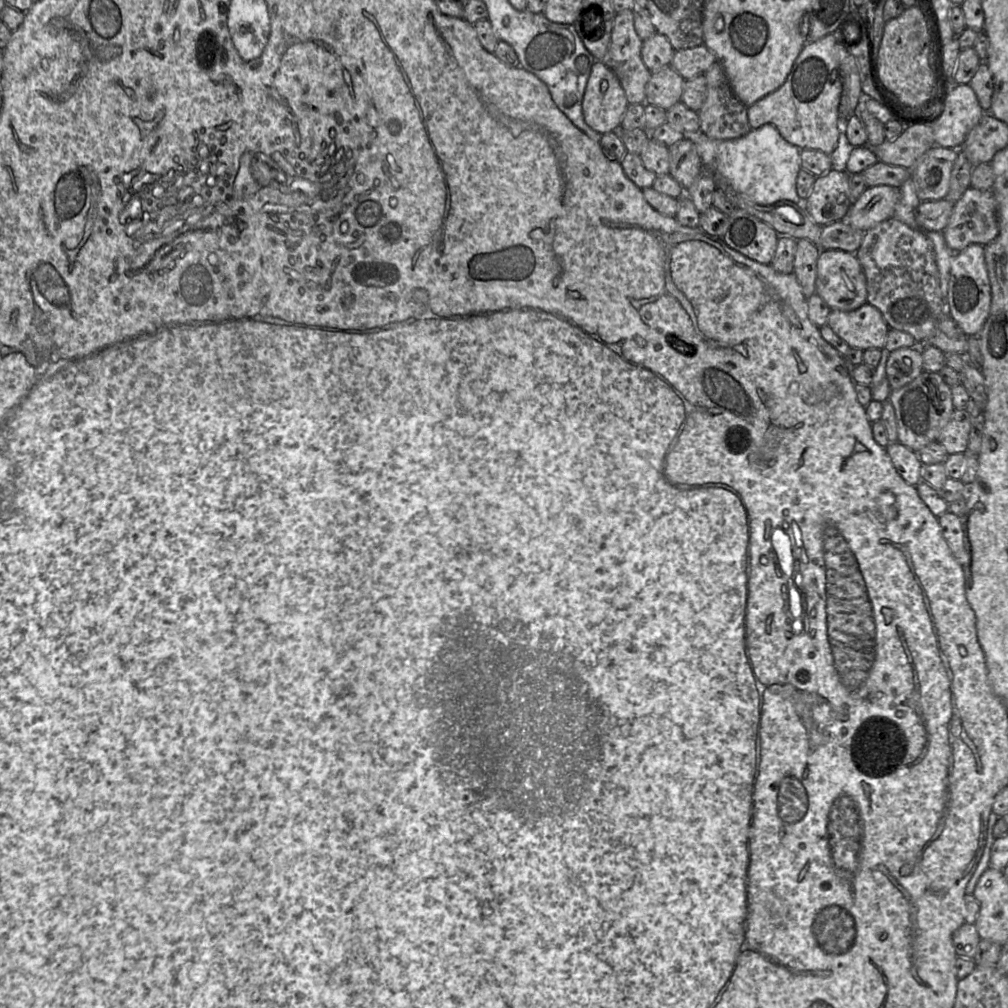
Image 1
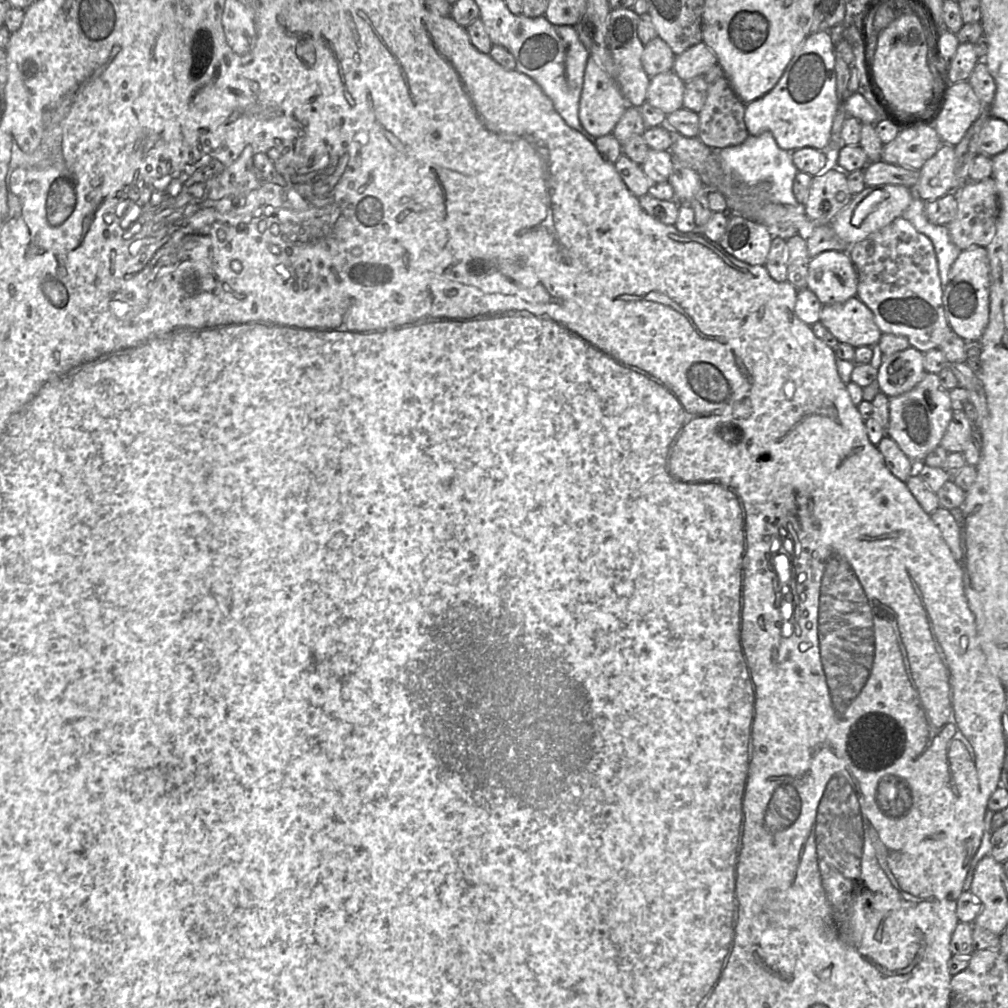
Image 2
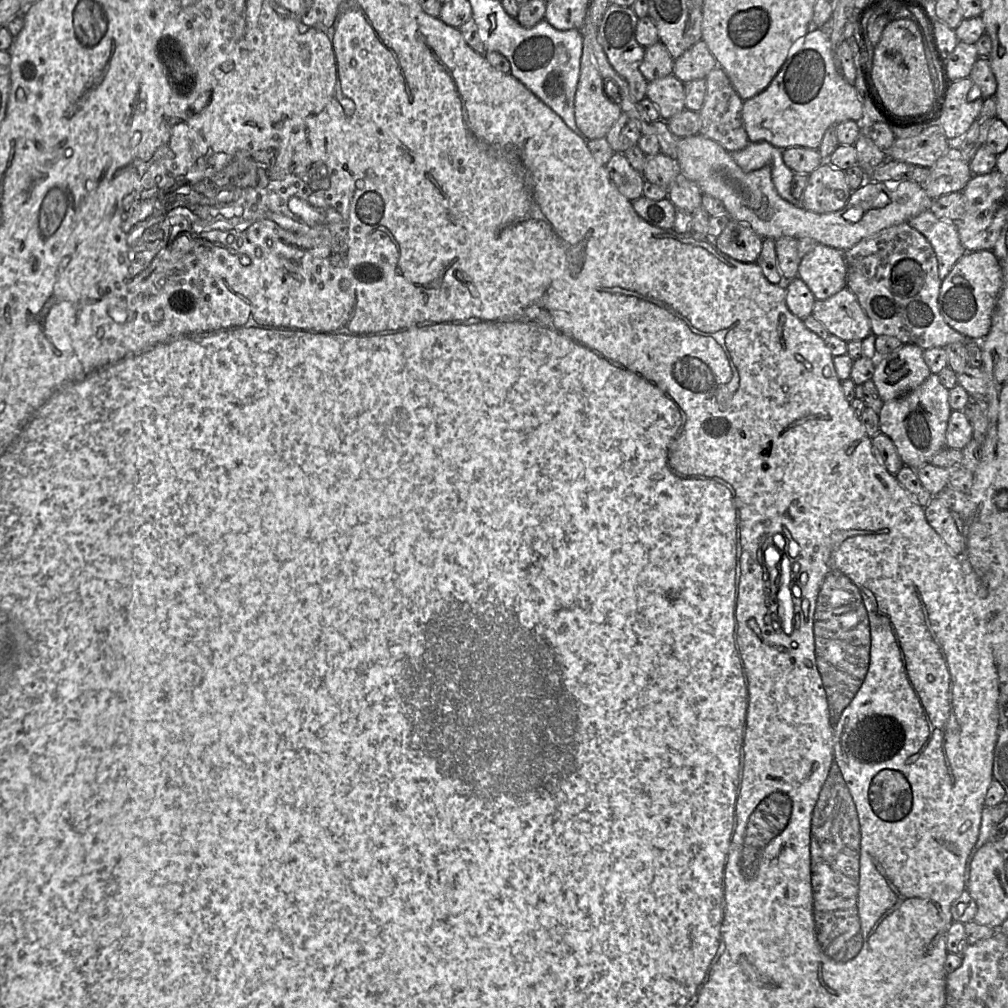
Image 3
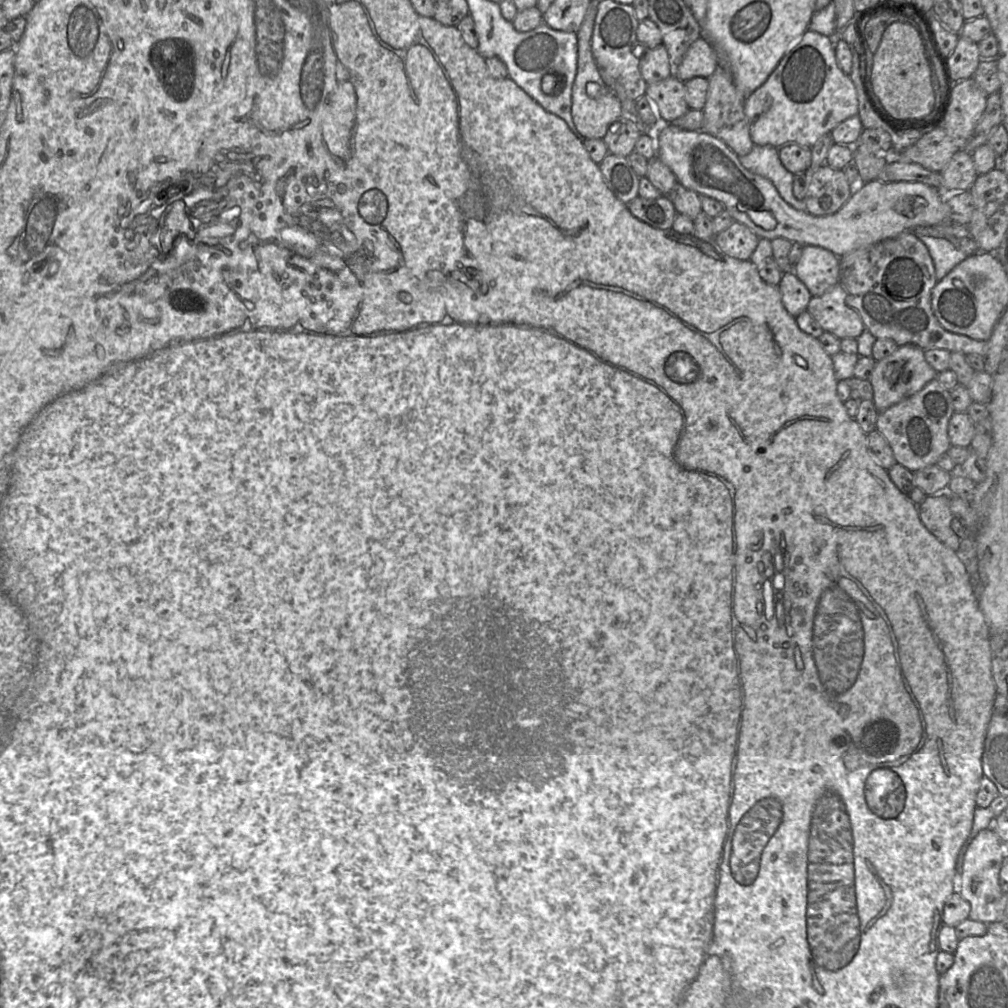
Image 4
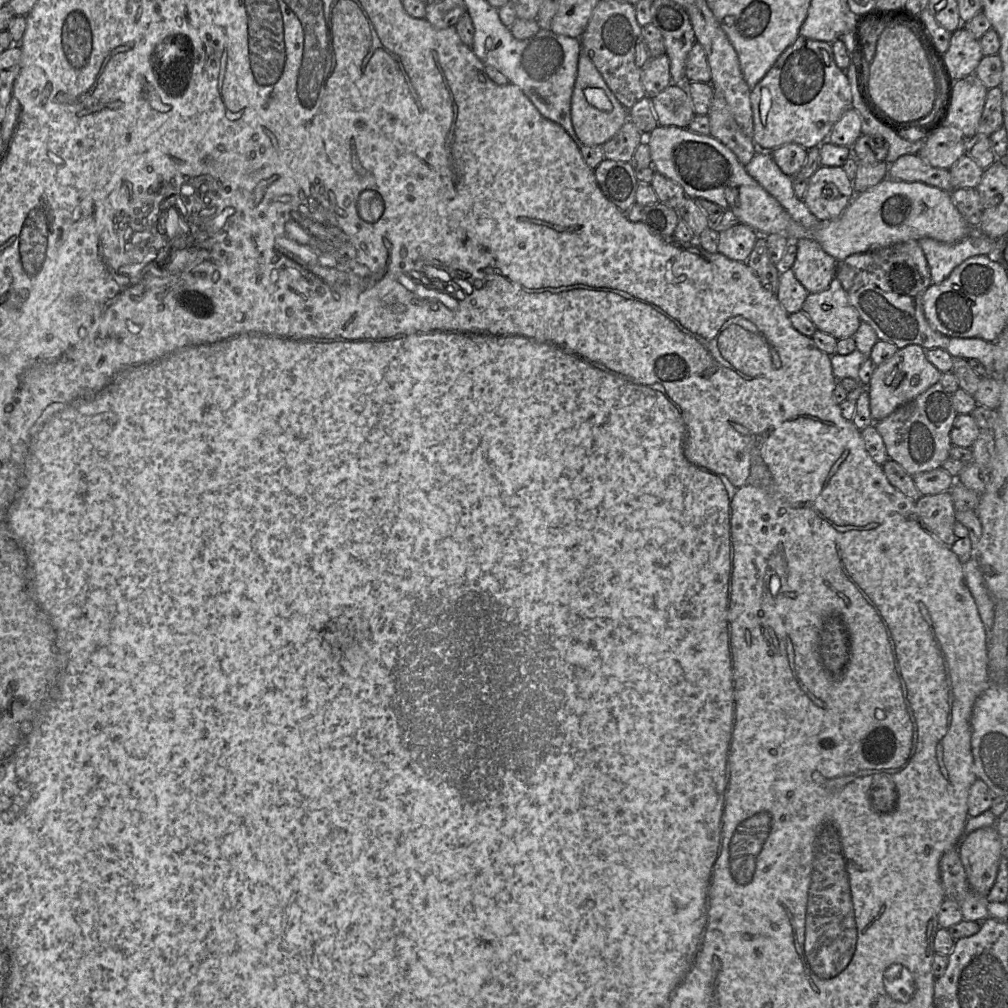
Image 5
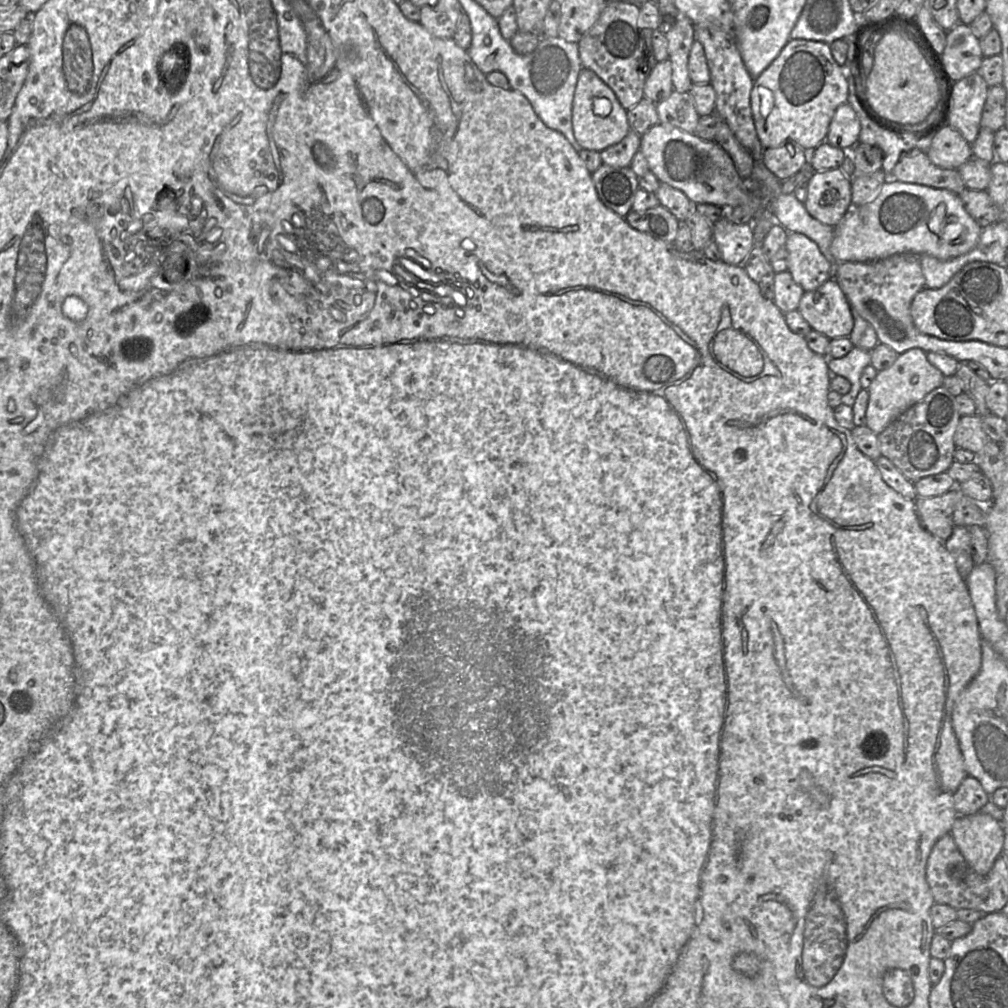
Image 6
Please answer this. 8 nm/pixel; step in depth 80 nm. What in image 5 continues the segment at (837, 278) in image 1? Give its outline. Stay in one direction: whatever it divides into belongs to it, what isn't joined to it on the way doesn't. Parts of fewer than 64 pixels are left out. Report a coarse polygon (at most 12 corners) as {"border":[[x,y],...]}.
{"border":[[814,239],[791,243],[791,267],[808,293],[825,290],[836,276],[838,261]]}

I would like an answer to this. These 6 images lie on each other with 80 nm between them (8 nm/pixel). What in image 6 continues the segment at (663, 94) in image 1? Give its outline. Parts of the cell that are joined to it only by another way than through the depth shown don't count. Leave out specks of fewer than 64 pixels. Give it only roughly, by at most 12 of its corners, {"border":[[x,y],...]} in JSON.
{"border":[[690,92],[656,104],[659,123],[695,133],[700,116]]}

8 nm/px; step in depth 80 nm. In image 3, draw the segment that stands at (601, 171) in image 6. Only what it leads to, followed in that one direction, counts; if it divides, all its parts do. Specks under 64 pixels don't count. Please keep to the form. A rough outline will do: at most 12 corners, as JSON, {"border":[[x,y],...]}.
{"border":[[615,152],[605,165],[630,202],[642,196],[644,177]]}

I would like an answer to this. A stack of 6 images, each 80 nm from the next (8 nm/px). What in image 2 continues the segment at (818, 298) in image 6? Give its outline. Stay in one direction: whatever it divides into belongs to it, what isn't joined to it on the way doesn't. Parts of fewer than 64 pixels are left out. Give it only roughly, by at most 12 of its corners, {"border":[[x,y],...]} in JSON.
{"border":[[857,296],[823,305],[819,322],[854,348],[882,332]]}

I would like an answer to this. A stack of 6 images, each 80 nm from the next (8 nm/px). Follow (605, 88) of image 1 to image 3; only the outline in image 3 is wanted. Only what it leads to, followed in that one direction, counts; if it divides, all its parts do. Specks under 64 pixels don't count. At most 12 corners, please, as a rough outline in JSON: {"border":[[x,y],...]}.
{"border":[[588,46],[574,112],[589,139],[606,137],[622,113],[606,95]]}

